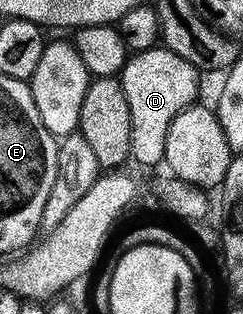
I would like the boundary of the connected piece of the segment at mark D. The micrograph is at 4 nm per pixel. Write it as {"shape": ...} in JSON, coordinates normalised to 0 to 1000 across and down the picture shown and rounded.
{"shape":[[[667,146],[551,169],[527,188],[498,232],[498,264],[543,376],[543,513],[560,510],[572,522],[675,519],[679,439],[695,427],[695,401],[712,376],[745,363],[745,350],[782,344],[823,315],[819,252],[819,220],[778,210],[761,185]]]}

